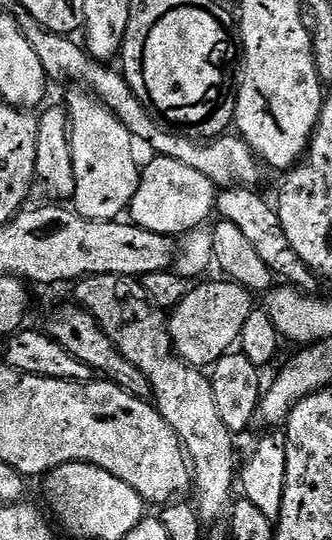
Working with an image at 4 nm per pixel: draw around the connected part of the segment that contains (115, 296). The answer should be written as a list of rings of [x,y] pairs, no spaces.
[[[99,274],[79,279],[74,289],[75,301],[92,313],[124,358],[135,362],[150,380],[156,409],[184,443],[194,475],[194,494],[200,497],[201,519],[208,523],[223,514],[225,517],[234,501],[232,482],[234,486],[238,478],[237,439],[218,412],[211,377],[203,369],[184,362],[173,350],[169,315],[148,295],[141,279]]]

